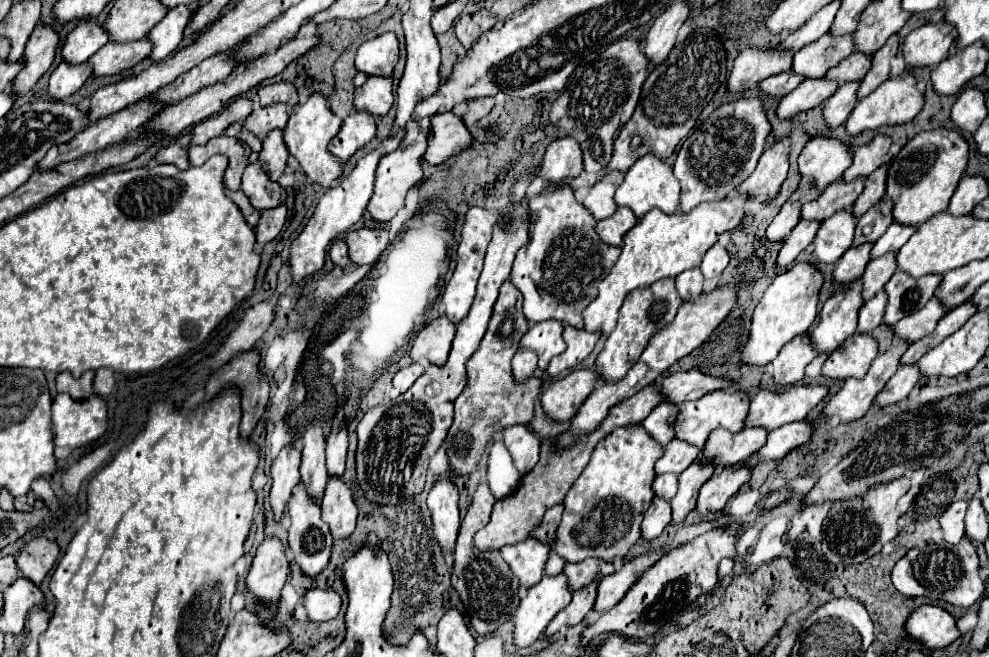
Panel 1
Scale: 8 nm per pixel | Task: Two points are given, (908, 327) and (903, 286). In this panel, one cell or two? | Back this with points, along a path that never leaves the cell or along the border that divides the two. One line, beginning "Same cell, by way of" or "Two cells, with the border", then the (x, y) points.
Two cells, with the border (895, 326), (900, 319), (911, 315), (915, 310), (925, 307), (926, 303), (934, 296)

